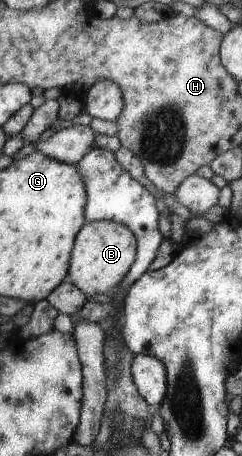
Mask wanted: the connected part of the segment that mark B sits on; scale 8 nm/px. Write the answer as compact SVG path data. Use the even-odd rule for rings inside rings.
M112 221L86 222L74 237L64 282L84 295L85 302L98 294L114 293L135 259L134 235L124 226Z

